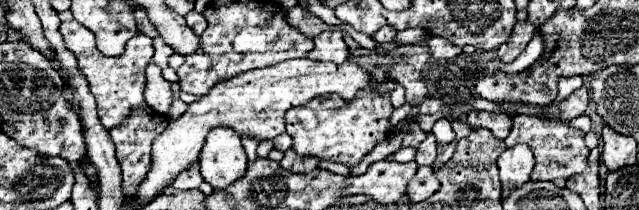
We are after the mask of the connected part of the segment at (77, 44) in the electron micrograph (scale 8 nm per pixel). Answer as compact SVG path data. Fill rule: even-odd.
M76 20L62 22L60 32L64 36L64 42L68 44L68 50L76 52L76 58L80 60L80 68L84 68L84 76L90 84L90 92L96 98L98 118L106 130L120 126L134 108L142 108L142 110L148 108L142 94L144 94L144 84L146 84L144 72L154 56L152 38L138 32L134 38L130 38L126 42L126 50L122 56L108 58L96 48L96 36L92 36L92 32L88 28L84 28L80 22L76 22Z

